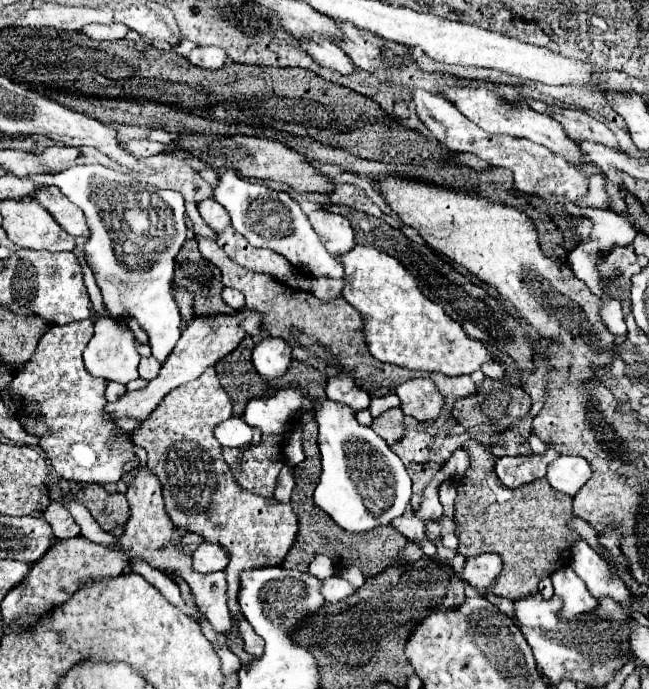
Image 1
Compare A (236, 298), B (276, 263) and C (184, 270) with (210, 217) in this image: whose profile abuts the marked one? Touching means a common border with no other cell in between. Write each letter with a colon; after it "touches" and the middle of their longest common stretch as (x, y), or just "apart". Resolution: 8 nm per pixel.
A: apart
B: touches (224, 228)
C: apart

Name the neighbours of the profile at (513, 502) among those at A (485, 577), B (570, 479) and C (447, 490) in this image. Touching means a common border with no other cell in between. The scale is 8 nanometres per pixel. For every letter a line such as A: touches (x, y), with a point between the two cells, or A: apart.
A: touches (501, 560)
B: touches (557, 489)
C: touches (455, 496)

